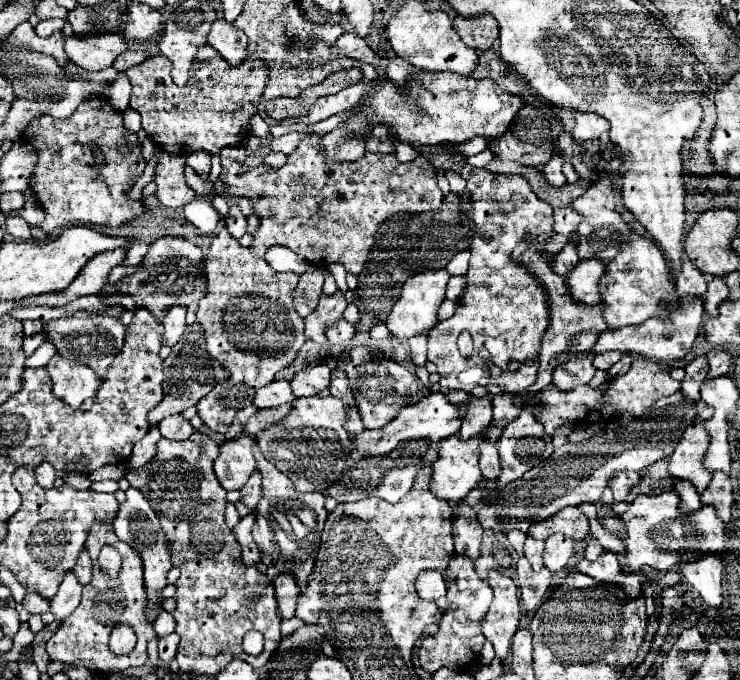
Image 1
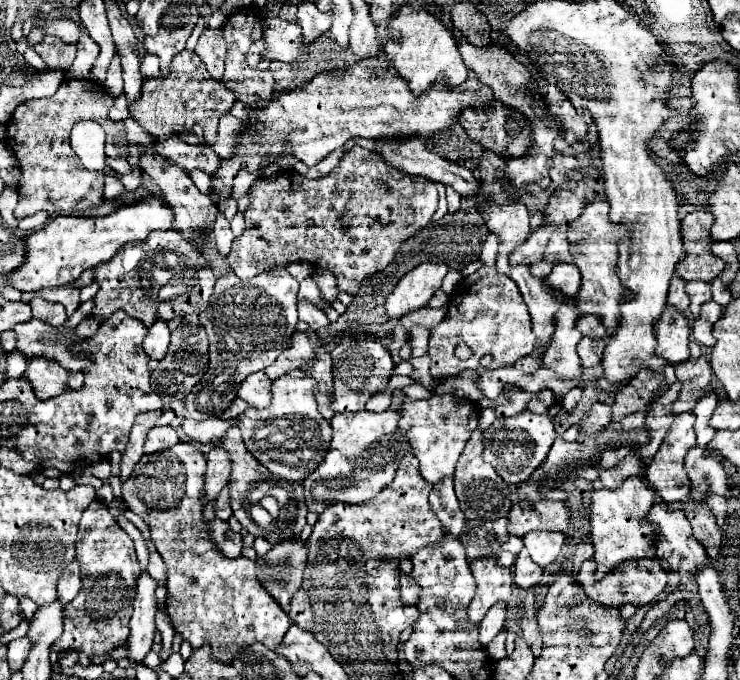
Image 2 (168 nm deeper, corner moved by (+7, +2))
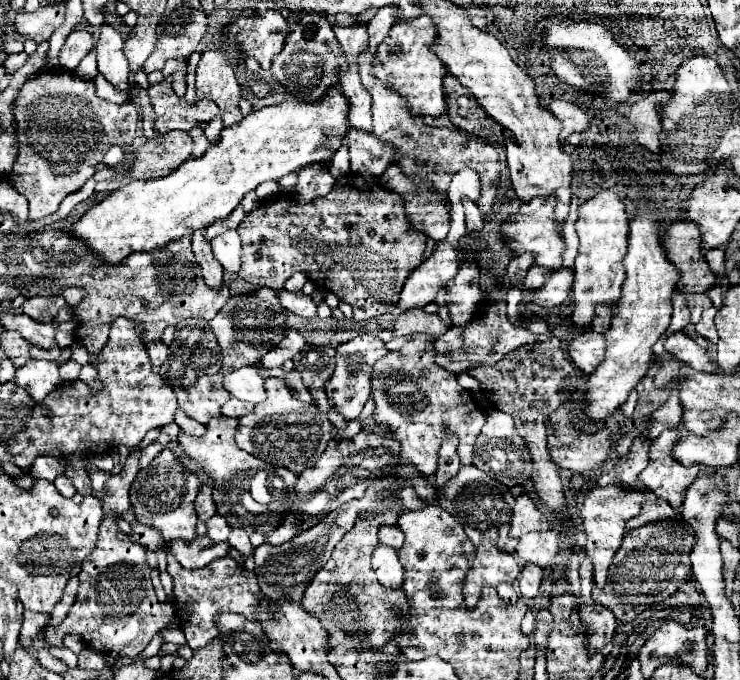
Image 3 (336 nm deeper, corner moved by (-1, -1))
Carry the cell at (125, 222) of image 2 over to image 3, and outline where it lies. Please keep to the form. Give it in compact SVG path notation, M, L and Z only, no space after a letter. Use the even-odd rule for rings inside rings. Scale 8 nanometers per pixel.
M336 86L328 88L326 94L316 102L302 100L286 100L276 106L264 106L252 114L248 114L240 124L228 126L222 132L218 144L210 146L202 158L186 160L180 168L170 172L168 176L154 180L134 180L120 190L112 192L100 204L92 206L80 220L76 220L68 230L70 236L84 242L84 246L98 258L102 266L116 266L132 252L154 250L166 246L170 240L182 238L186 232L198 232L210 226L216 220L228 218L230 212L242 202L244 194L254 190L260 182L278 180L298 168L310 166L314 162L328 162L334 152L344 144L344 136L350 130L348 122L350 100Z

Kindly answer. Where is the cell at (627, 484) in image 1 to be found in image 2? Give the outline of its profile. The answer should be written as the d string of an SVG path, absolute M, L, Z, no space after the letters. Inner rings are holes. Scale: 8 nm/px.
M618 447L618 449L604 451L604 453L602 453L602 459L600 459L600 467L602 467L602 469L610 469L610 467L618 465L628 453L630 453L630 449L626 449L626 447Z

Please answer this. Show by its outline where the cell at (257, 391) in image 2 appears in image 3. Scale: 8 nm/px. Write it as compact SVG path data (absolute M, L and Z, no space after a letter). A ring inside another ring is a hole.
M240 368L224 376L224 386L230 390L230 394L238 400L248 400L248 402L262 402L266 400L266 388L264 388L264 378L256 368Z

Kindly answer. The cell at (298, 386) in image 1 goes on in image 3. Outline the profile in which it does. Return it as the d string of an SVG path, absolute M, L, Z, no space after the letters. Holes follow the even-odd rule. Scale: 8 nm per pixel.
M290 328L290 330L286 330L284 340L276 348L272 348L272 352L264 354L262 362L264 362L266 368L278 368L286 360L292 360L294 356L298 356L304 348L306 348L306 340L304 340L302 332Z

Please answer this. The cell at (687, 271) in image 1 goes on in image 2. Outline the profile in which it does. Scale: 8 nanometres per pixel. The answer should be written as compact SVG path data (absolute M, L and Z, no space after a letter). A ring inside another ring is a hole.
M674 275L672 281L670 281L670 289L668 289L668 305L676 307L680 313L688 313L686 309L688 309L688 303L690 303L684 287L686 287L686 283Z

